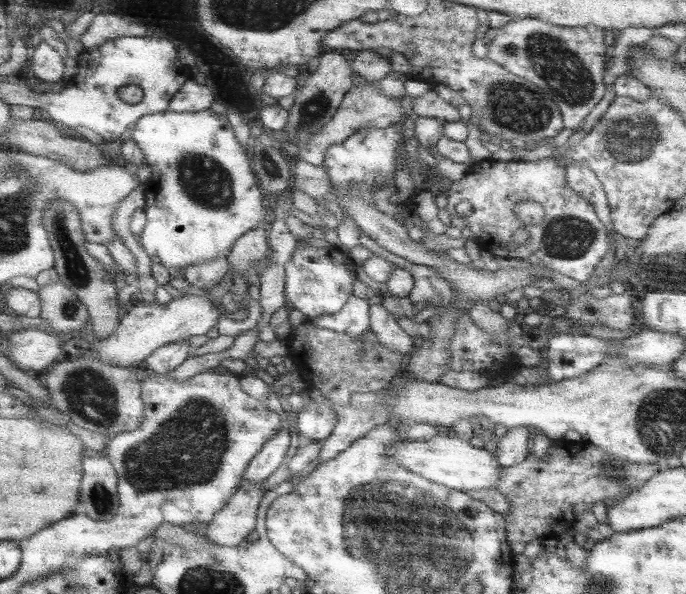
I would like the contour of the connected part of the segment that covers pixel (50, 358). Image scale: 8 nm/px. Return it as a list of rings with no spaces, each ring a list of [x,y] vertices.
[[[25,328],[9,336],[9,352],[13,364],[25,372],[45,370],[65,358],[65,336],[49,332],[47,328]]]

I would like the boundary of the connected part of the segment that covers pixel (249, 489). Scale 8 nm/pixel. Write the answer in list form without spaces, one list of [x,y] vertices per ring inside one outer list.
[[[243,482],[239,492],[229,500],[229,504],[215,516],[215,520],[199,528],[197,532],[205,534],[217,546],[243,546],[247,544],[247,536],[255,532],[259,504],[263,502],[267,490],[261,486],[253,486]]]

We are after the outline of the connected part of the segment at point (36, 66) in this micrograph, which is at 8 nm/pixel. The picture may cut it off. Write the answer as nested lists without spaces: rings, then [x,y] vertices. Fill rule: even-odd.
[[[39,42],[39,44],[33,44],[33,50],[31,50],[31,70],[39,80],[45,80],[45,82],[65,80],[67,58],[63,58],[53,46]]]

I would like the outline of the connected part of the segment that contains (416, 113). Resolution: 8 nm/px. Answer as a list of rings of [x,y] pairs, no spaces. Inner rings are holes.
[[[433,88],[423,96],[413,98],[413,120],[419,118],[443,118],[449,122],[463,122],[461,114],[451,102],[443,100]]]

